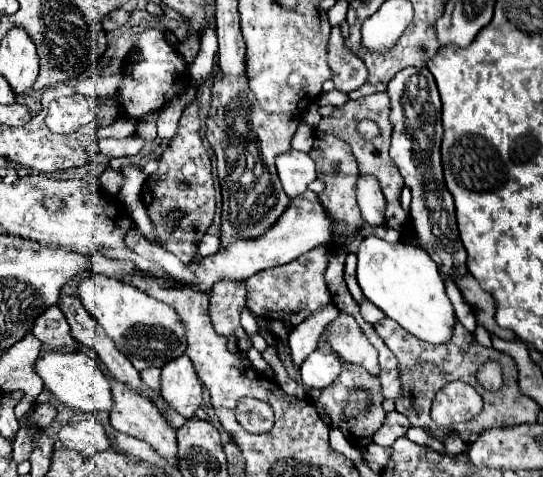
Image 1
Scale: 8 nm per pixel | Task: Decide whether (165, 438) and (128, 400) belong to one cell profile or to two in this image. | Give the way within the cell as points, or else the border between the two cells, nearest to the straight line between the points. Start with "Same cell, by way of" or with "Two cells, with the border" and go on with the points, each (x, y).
Same cell, by way of (155, 429)

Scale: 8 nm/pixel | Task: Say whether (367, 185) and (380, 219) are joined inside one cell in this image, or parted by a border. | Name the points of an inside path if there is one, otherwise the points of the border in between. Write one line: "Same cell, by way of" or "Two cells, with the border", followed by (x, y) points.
Same cell, by way of (373, 213)

